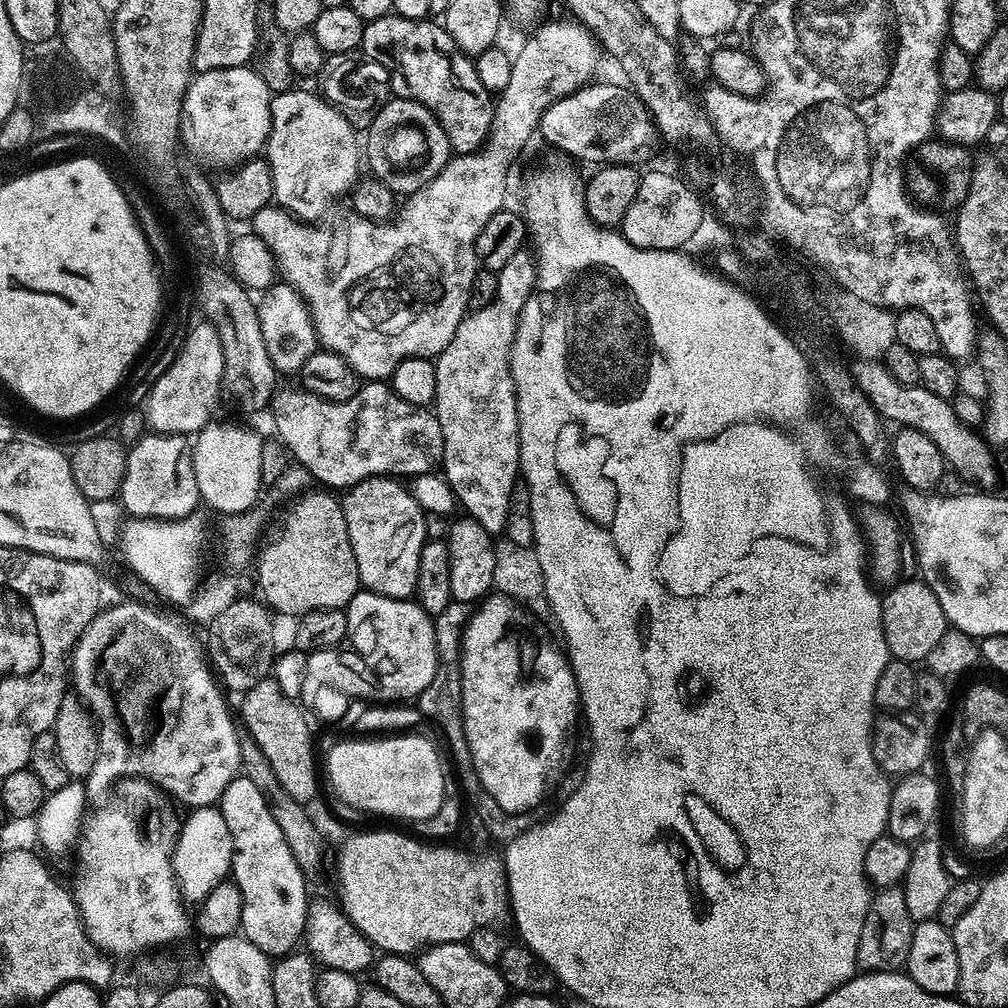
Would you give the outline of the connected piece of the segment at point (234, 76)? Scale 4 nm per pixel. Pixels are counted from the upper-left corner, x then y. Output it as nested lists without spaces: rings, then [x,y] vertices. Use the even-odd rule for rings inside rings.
[[[251,66],[210,70],[193,75],[184,95],[179,139],[205,169],[235,170],[265,151],[272,129],[270,102],[274,93]]]

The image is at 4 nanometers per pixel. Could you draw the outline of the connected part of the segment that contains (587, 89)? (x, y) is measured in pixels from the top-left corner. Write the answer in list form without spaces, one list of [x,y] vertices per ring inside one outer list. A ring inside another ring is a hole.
[[[589,82],[577,92],[572,92],[566,98],[555,100],[542,114],[538,129],[539,139],[553,144],[560,152],[569,152],[576,160],[585,160],[591,166],[606,164],[639,165],[639,160],[648,160],[656,152],[658,133],[652,115],[648,113],[644,103],[636,97],[631,88],[620,84],[596,84]]]

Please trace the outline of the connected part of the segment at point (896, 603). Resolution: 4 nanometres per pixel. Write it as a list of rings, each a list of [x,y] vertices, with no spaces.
[[[919,578],[903,580],[893,583],[885,591],[889,592],[880,596],[882,630],[889,657],[915,665],[916,660],[927,661],[930,650],[942,642],[942,634],[949,632],[950,625],[938,598],[934,598],[934,590],[930,590],[928,584]]]

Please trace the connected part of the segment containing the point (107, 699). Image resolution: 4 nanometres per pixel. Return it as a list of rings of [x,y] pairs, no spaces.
[[[135,602],[123,603],[116,604],[113,608],[105,607],[92,619],[90,626],[84,631],[75,648],[72,649],[70,657],[70,680],[73,685],[76,683],[75,693],[92,712],[95,723],[99,727],[100,752],[97,754],[93,768],[87,774],[87,791],[93,797],[94,795],[100,796],[116,779],[119,781],[121,778],[139,778],[151,780],[161,793],[167,794],[173,801],[179,802],[181,805],[183,805],[182,803],[188,804],[189,809],[215,805],[226,790],[226,786],[230,786],[230,782],[241,775],[238,734],[234,734],[234,716],[233,713],[228,713],[228,704],[224,701],[223,696],[225,693],[206,659],[205,651],[201,647],[198,648],[197,642],[186,629],[179,628],[172,620],[156,620],[155,611],[157,609],[155,607]]]

